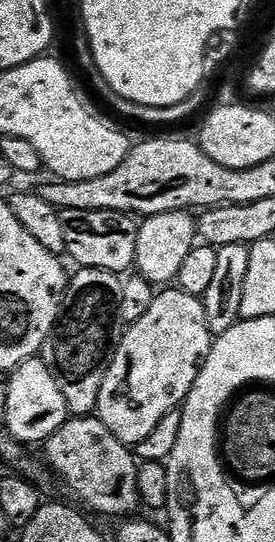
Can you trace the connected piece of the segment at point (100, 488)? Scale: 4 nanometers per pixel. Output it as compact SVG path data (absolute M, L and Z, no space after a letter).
M70 417L43 444L43 458L57 480L65 483L86 506L100 515L132 517L141 510L138 460L133 448L118 441L98 417Z

